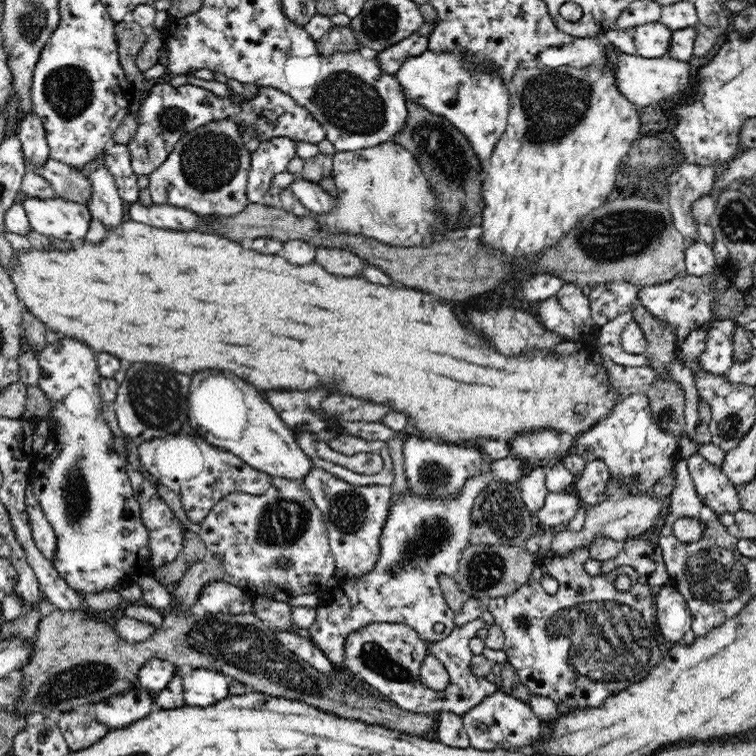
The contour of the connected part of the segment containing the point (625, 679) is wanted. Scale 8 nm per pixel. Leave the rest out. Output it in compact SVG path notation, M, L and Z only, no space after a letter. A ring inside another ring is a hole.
M589 546L574 549L572 552L562 556L555 555L553 557L543 557L535 563L530 578L520 586L520 588L517 588L509 595L489 598L488 601L486 601L488 612L494 617L495 624L504 631L505 643L503 650L506 653L506 664L512 666L512 669L516 671L520 681L526 686L526 689L531 695L550 698L563 710L597 708L611 695L616 695L618 692L624 690L624 688L628 688L628 686L640 682L642 678L645 679L646 674L649 674L650 670L653 670L655 666L663 660L663 656L660 653L660 646L658 646L657 642L658 634L660 634L657 626L657 610L654 608L654 598L652 598L655 589L644 582L641 576L632 567L618 567L608 574L602 573L596 576L588 574L586 569L584 569L584 564L586 564L586 560L589 559L588 554L590 554ZM546 573L555 575L559 584L557 592L553 595L546 593L542 585L540 585L540 578ZM620 574L626 574L631 580L630 588L623 593L620 593L620 591L614 587L614 580L616 580L616 577L620 576Z

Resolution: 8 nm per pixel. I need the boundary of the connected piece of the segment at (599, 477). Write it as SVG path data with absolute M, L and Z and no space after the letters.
M589 460L584 471L578 474L572 487L583 505L597 505L608 499L603 494L610 470L602 460Z

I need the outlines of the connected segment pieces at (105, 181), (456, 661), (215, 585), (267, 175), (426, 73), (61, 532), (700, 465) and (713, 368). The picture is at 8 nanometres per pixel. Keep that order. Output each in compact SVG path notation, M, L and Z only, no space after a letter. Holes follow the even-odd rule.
M100 152L100 156L96 157L93 162L90 161L84 168L78 169L85 176L86 181L90 181L90 185L92 185L92 198L90 198L90 202L86 205L90 210L92 219L104 224L107 230L112 230L118 224L122 224L124 220L124 206L122 205L123 201L115 184L114 177L112 177L110 171L106 170L102 153Z
M480 617L479 619L468 622L455 629L445 638L438 642L428 643L406 623L374 623L359 628L356 632L350 632L344 642L344 663L341 669L348 671L349 674L356 676L364 684L368 685L384 698L392 701L395 705L403 710L414 713L438 713L440 711L450 711L454 714L463 715L481 704L488 696L493 696L500 688L492 682L488 682L484 677L478 677L472 670L473 652L469 647L471 638L476 637L476 632L486 624ZM431 652L434 658L442 663L449 676L449 683L446 689L442 691L432 690L422 682L421 668L422 662L425 661L426 654Z
M222 580L206 584L197 601L208 613L237 615L252 613L251 600L241 588Z
M278 136L261 141L259 147L250 154L250 174L247 183L247 196L250 203L263 203L264 196L273 185L276 174L284 172L288 162L296 156L295 141L286 136Z
M426 49L418 56L410 56L395 73L396 80L402 87L405 97L422 105L432 112L451 122L470 141L471 147L479 162L488 160L494 146L506 130L509 115L509 90L504 81L491 72L490 68L477 68L463 52L432 52Z
M66 337L48 344L37 356L41 368L38 386L52 401L48 417L53 422L53 428L45 447L35 457L30 472L34 495L56 535L57 549L51 564L72 590L84 594L117 590L119 585L153 570L148 561L152 556L148 529L140 517L140 503L127 475L127 463L114 449L115 436L102 418L103 400L99 396L102 376L96 358L86 344Z
M694 453L687 459L694 486L700 499L718 514L734 514L741 509L736 487L721 470Z
M717 320L706 336L706 350L699 356L701 370L725 376L726 370L735 363L732 338L737 324L732 320Z

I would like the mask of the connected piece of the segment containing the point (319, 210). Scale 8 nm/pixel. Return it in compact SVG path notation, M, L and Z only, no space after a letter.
M300 178L287 189L313 216L326 215L336 209L337 198L325 192L317 183Z

